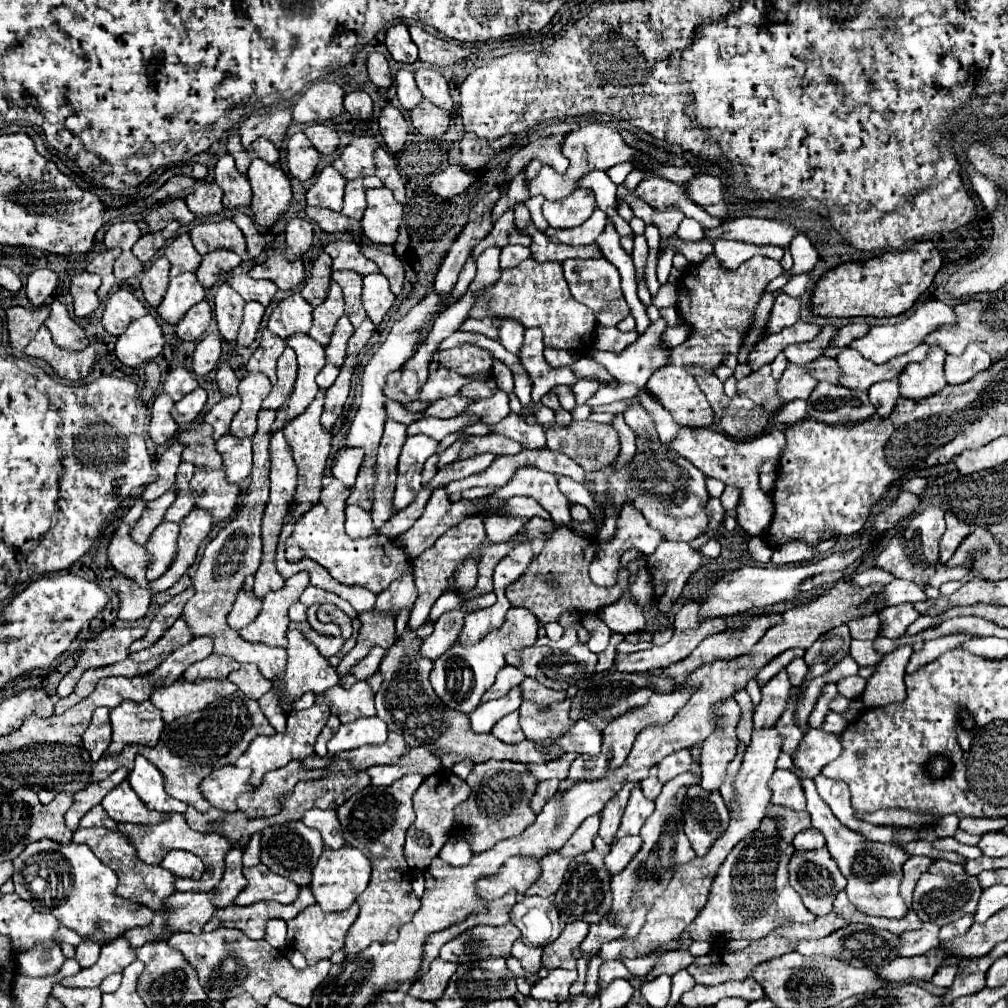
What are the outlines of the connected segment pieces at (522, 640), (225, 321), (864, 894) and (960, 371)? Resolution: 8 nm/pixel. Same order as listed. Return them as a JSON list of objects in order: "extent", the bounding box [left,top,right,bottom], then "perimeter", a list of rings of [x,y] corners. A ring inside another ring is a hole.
[{"extent":[431,607,537,713],"perimeter":[[[511,607],[505,617],[505,625],[497,631],[491,631],[481,643],[463,647],[455,643],[449,647],[443,657],[435,661],[435,667],[431,671],[431,685],[437,693],[437,697],[449,707],[459,713],[471,713],[479,703],[483,693],[493,685],[497,673],[505,667],[505,653],[513,649],[523,649],[525,645],[533,645],[537,639],[537,619],[531,611],[523,607]]]},{"extent":[215,283,245,343],"perimeter":[[[227,283],[219,285],[215,293],[215,319],[217,319],[219,333],[231,343],[235,343],[241,325],[243,305],[245,301],[239,297],[239,293],[233,287],[229,287]]]},{"extent":[801,777,909,919],"perimeter":[[[801,777],[801,785],[807,797],[807,811],[811,813],[813,827],[819,829],[825,839],[827,839],[827,849],[831,857],[837,861],[839,869],[843,875],[851,875],[847,881],[847,895],[855,903],[855,907],[867,915],[877,915],[877,917],[893,917],[901,919],[907,915],[909,907],[899,895],[903,871],[895,869],[895,845],[885,845],[885,843],[873,843],[861,839],[859,833],[853,833],[845,825],[839,823],[839,819],[831,813],[829,805],[819,797],[813,779]]]},{"extent":[945,343,991,385],"perimeter":[[[969,343],[965,353],[955,357],[947,355],[945,359],[945,379],[949,385],[961,385],[969,379],[973,379],[977,373],[989,369],[991,365],[989,353],[985,353],[977,343]]]}]

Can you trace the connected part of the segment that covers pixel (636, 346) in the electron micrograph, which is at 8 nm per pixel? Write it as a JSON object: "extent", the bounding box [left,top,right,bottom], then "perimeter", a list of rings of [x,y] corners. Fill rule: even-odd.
{"extent":[593,319,667,387],"perimeter":[[[659,319],[657,323],[651,323],[649,329],[633,345],[625,347],[621,353],[609,353],[609,351],[595,349],[593,359],[605,365],[605,369],[619,383],[633,383],[633,385],[645,387],[651,373],[655,373],[657,367],[665,365],[667,347],[659,341],[665,327],[667,323]]]}

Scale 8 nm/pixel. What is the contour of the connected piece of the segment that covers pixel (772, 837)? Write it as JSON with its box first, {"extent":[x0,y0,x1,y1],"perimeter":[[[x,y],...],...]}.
{"extent":[681,817,815,941],"perimeter":[[[765,817],[759,829],[749,833],[745,841],[739,841],[727,855],[713,883],[707,905],[681,937],[689,935],[695,941],[705,941],[707,935],[723,939],[761,939],[783,923],[813,921],[815,917],[803,905],[801,895],[789,885],[787,867],[793,853],[793,845],[785,843],[779,835],[777,821],[773,821],[773,817]]]}

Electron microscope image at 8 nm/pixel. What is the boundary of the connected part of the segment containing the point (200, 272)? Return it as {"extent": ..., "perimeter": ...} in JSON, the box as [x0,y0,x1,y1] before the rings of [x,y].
{"extent":[197,249,241,289],"perimeter":[[[215,249],[201,259],[201,265],[197,267],[197,279],[203,283],[205,289],[209,289],[211,275],[227,273],[239,265],[241,265],[241,257],[237,253],[233,253],[231,249]]]}

